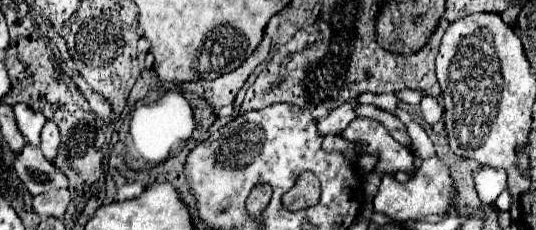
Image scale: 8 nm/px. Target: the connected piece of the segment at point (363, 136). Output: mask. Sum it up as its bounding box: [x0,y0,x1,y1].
[343,117,413,173]

